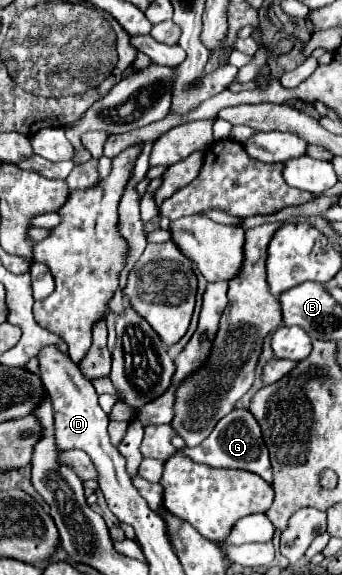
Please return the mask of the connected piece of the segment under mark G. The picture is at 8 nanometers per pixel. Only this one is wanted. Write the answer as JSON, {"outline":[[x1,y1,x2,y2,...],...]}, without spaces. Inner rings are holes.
{"outline":[[249,410,229,412,225,418,221,418,217,422,211,436,207,436,195,448,183,448,183,454,199,464,207,464,207,466,215,466,215,468,243,468,243,470,249,470,249,472,261,476,269,484,273,480,269,452,261,438,261,428]]}

